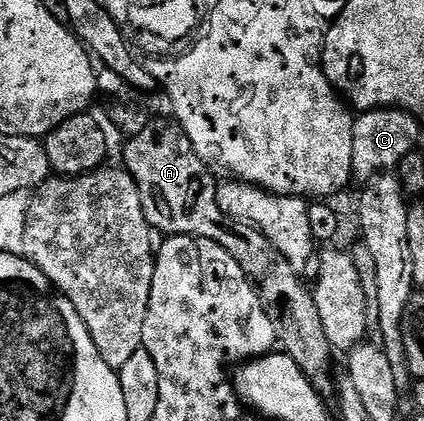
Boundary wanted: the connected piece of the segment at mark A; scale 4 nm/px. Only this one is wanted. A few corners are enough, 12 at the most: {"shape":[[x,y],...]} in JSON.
{"shape":[[181,124],[124,140],[123,167],[165,237],[210,239],[253,284],[277,347],[335,387],[312,290],[250,223]]}

